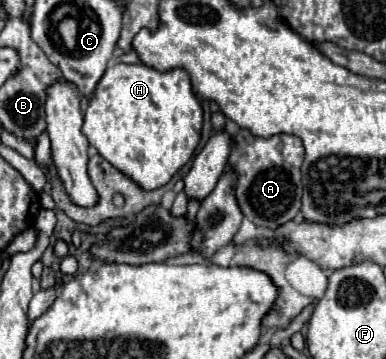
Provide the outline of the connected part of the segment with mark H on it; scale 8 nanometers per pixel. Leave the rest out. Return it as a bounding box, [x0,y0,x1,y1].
[84,64,202,190]

